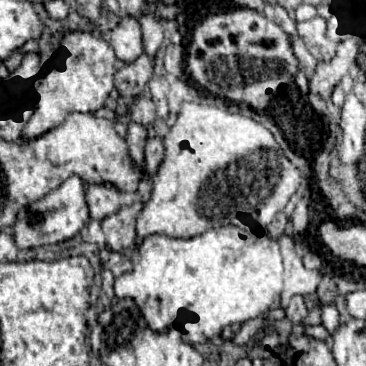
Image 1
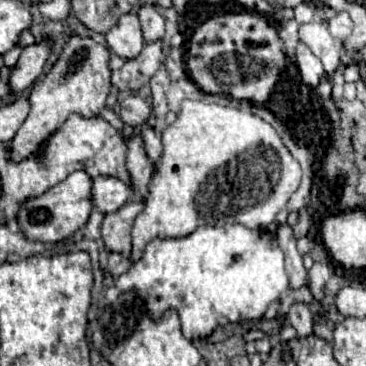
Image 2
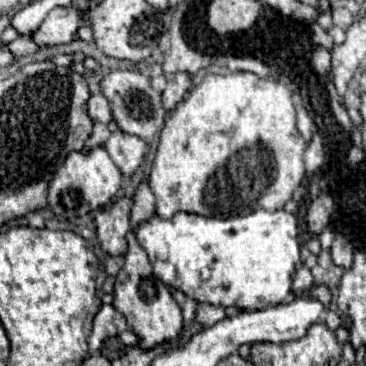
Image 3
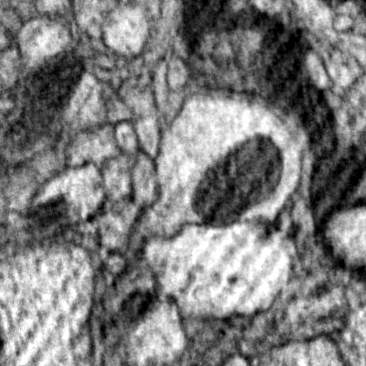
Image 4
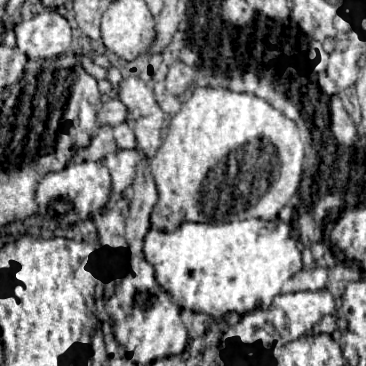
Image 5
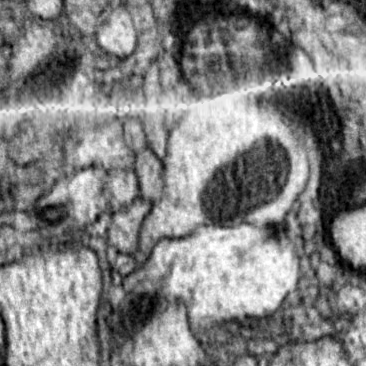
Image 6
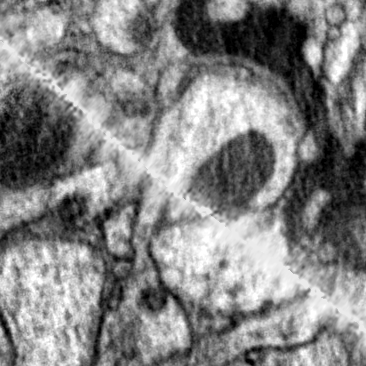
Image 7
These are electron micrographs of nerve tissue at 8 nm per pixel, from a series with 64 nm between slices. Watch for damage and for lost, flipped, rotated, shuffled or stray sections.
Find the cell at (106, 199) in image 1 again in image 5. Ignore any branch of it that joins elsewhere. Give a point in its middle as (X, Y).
(123, 164)

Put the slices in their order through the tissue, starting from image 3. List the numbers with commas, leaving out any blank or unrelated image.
3, 7, 5, 4, 6, 2, 1

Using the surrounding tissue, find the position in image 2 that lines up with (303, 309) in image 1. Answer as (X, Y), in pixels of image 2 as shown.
(303, 309)

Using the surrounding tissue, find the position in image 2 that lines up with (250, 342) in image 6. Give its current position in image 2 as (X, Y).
(242, 342)

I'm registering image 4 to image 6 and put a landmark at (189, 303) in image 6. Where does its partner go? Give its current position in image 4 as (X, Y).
(181, 303)

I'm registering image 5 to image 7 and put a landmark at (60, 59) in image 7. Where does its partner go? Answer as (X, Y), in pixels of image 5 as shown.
(68, 62)

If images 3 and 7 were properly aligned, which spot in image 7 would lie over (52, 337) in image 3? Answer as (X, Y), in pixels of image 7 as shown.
(59, 342)

